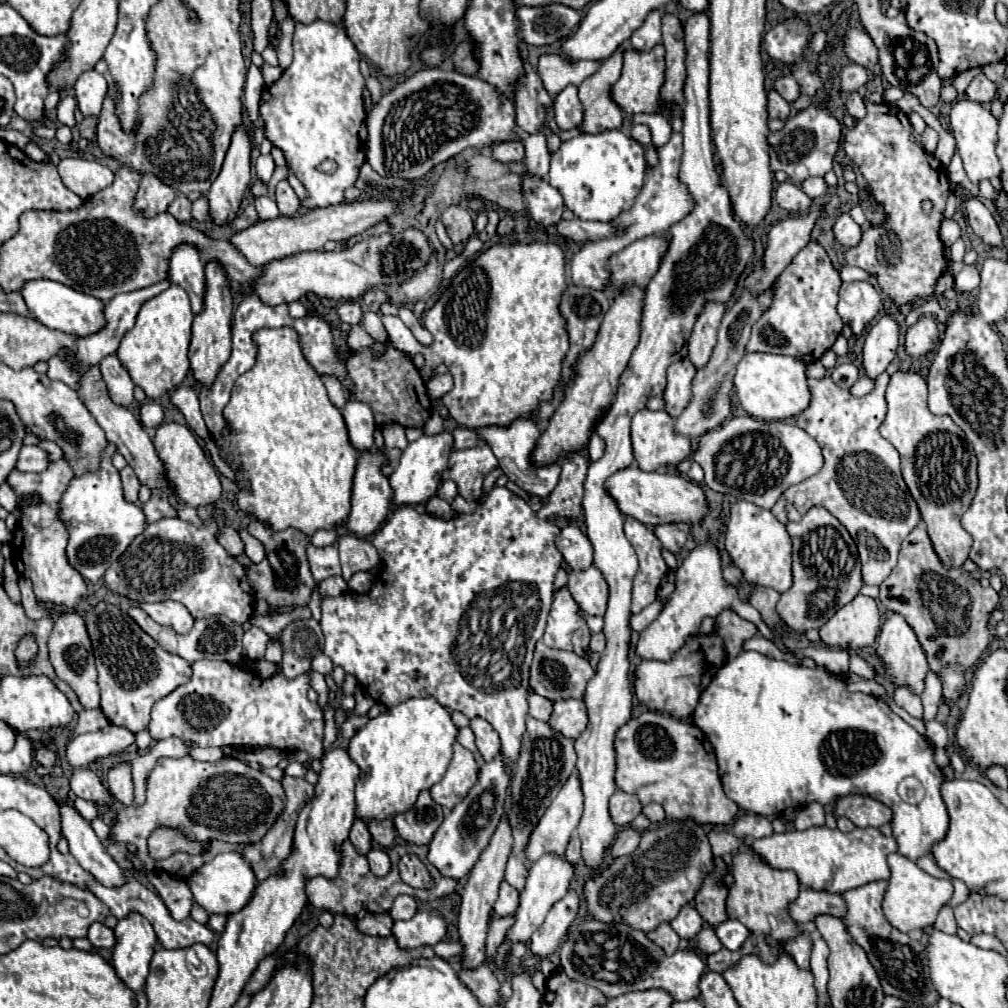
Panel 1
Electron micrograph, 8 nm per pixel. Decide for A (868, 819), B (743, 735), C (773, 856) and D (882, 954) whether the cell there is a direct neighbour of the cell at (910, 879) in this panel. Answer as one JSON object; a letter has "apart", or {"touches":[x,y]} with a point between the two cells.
{"A":"apart","B":{"touches":[905,857]},"C":{"touches":[888,863]},"D":{"touches":[886,917]}}

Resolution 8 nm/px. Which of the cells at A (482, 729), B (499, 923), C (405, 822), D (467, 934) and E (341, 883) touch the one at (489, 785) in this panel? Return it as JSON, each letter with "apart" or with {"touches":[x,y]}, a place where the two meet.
{"A":{"touches":[491,759]},"B":"apart","C":{"touches":[437,828]},"D":{"touches":[489,840]},"E":{"touches":[438,869]}}

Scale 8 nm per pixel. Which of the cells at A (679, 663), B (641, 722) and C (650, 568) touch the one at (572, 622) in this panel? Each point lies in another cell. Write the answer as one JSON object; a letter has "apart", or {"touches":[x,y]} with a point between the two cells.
{"A":"apart","B":"apart","C":"apart"}

